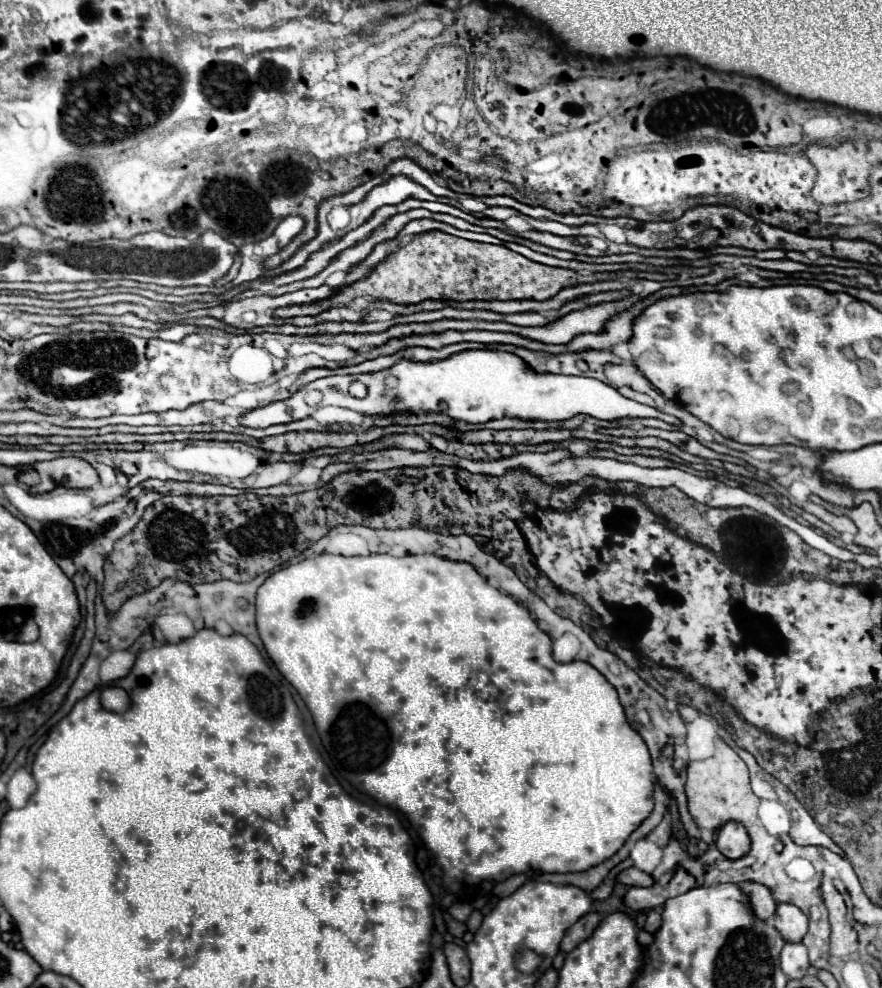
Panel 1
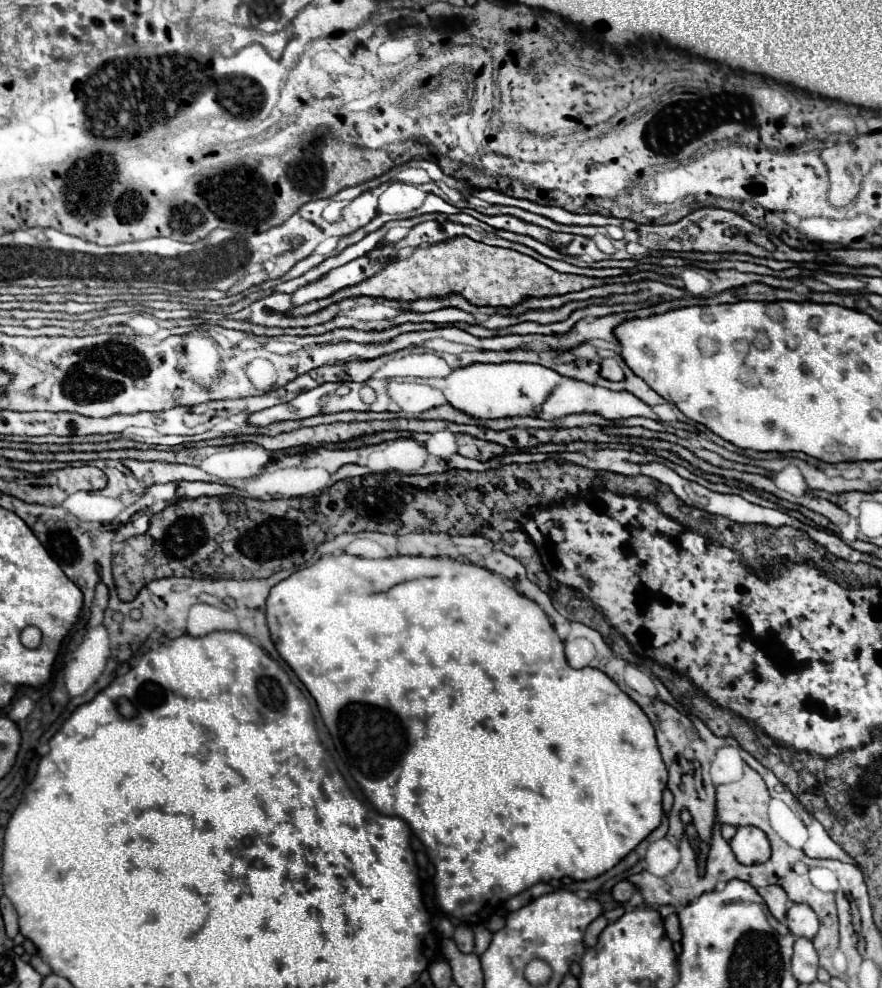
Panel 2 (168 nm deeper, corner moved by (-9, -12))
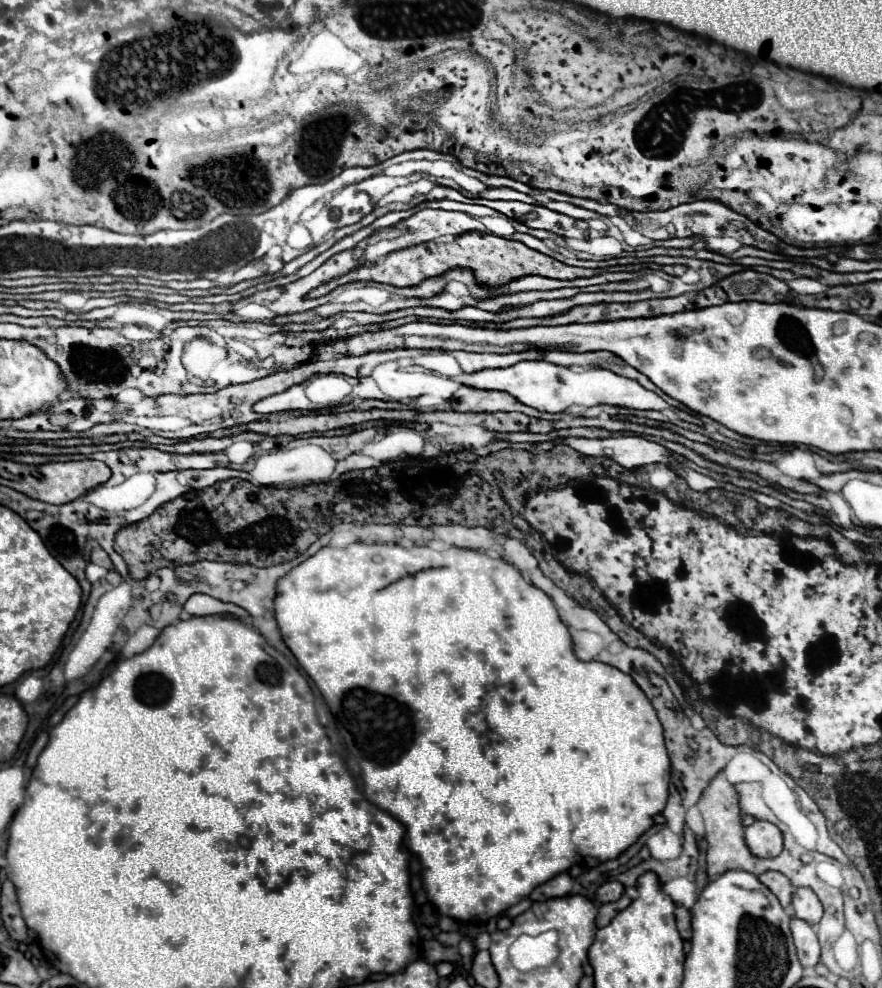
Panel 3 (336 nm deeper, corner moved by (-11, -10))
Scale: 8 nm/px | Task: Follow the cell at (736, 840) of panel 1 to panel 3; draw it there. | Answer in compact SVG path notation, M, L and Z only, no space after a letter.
M755 821L745 829L745 843L755 857L777 857L783 849L781 831L767 821Z

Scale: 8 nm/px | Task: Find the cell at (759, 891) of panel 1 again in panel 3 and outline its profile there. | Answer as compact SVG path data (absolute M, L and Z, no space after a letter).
M767 871L767 873L759 875L759 881L769 887L769 891L779 899L781 907L789 907L791 905L791 897L793 897L793 889L795 887L791 885L791 881L783 873Z

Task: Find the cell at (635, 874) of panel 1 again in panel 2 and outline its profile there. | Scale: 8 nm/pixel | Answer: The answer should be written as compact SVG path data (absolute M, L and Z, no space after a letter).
M619 881L615 887L613 887L613 899L617 901L617 903L627 903L629 899L631 899L631 895L633 895L633 891L635 891L635 887L633 885L629 885L629 881Z

